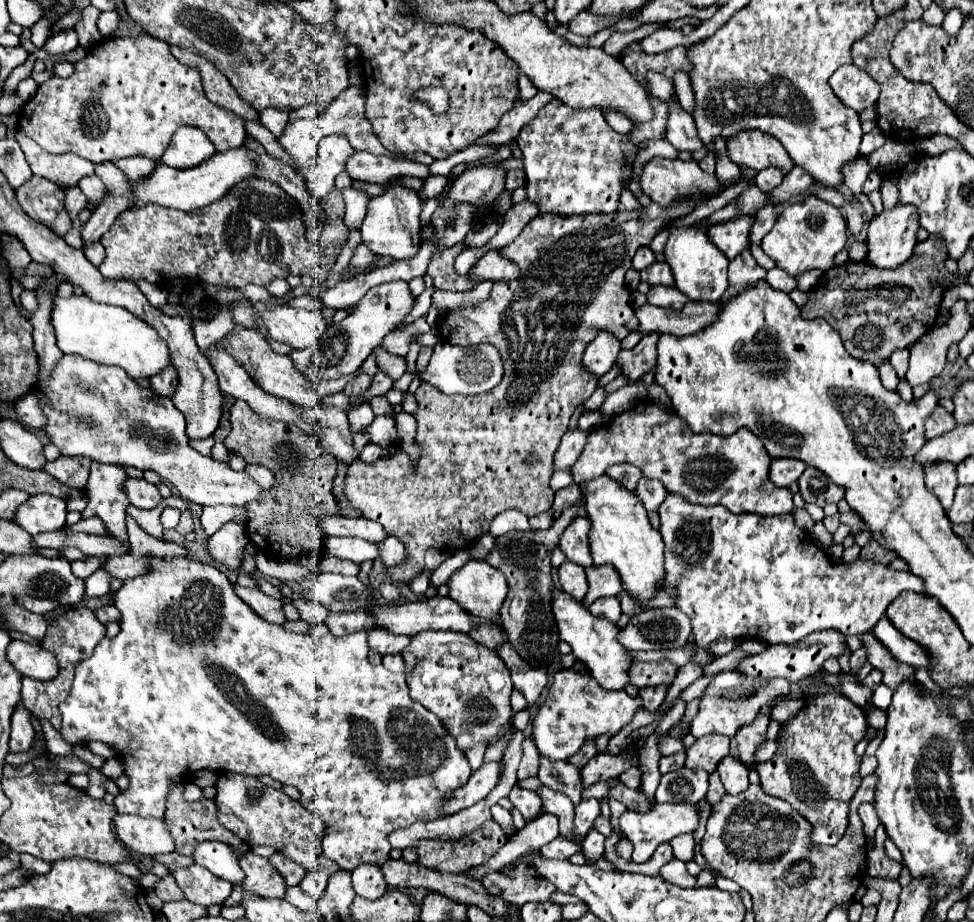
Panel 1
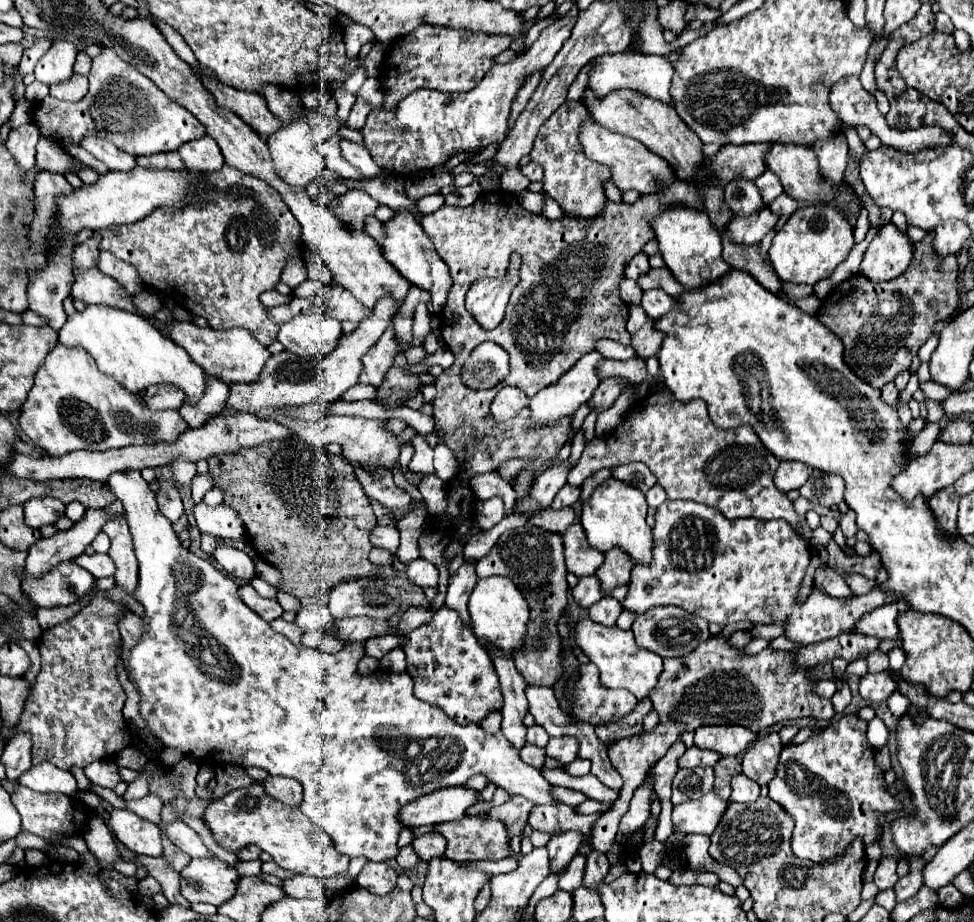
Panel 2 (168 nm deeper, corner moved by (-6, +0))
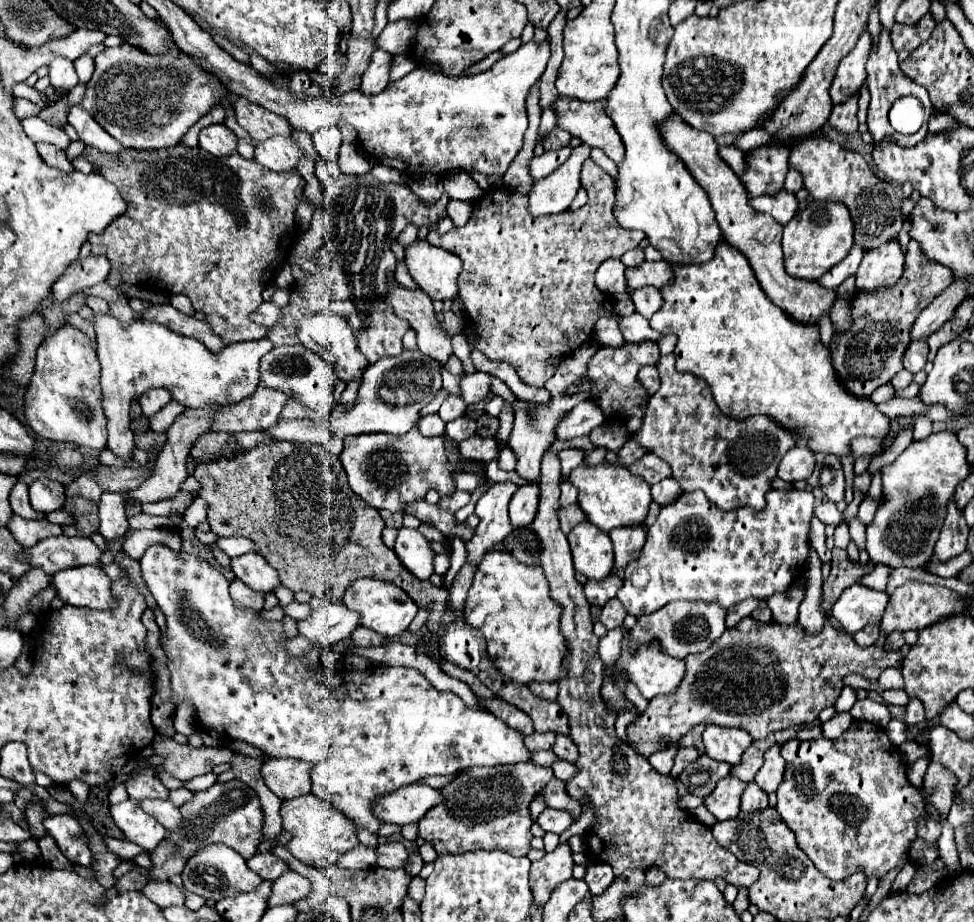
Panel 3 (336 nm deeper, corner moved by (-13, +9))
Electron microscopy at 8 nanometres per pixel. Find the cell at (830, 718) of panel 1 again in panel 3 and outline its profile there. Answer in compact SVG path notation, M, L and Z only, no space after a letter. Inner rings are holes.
M855 721L851 725L849 731L845 731L839 739L839 743L831 743L831 739L827 737L817 737L811 741L799 741L799 739L791 739L781 747L781 757L787 761L787 769L785 769L785 779L781 783L781 787L777 789L777 811L781 815L781 819L785 821L785 825L795 833L797 837L797 845L805 851L805 855L813 861L813 865L829 879L839 881L839 879L847 879L849 875L861 871L865 873L865 877L877 877L881 879L885 873L889 873L895 867L903 865L903 859L907 857L913 841L917 839L917 821L921 817L925 817L925 803L923 797L919 793L917 787L913 787L907 781L907 765L905 761L901 761L901 753L899 749L889 741L887 733L883 727L875 725L875 723L867 723L867 721Z

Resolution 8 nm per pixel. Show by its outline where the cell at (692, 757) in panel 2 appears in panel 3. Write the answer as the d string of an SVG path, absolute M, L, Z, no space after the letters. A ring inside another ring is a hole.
M693 747L679 749L677 755L675 755L675 765L673 765L673 769L671 769L671 775L673 775L673 777L679 777L679 773L685 769L685 765L691 763L693 759L697 759L697 751L693 751Z

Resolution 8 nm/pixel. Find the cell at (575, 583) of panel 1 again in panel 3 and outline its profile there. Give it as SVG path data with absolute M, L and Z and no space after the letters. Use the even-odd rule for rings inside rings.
M613 573L609 577L605 577L603 581L587 581L585 583L585 597L591 605L603 607L609 599L613 599L617 595L617 591L621 589L623 581Z

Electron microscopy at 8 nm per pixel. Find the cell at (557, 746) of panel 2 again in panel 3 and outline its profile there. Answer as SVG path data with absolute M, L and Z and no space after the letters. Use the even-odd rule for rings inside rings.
M557 735L553 753L563 761L569 761L569 763L577 761L577 745L573 743L573 739L569 735Z

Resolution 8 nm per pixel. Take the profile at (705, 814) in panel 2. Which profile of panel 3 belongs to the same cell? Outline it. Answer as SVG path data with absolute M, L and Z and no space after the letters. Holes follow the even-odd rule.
M729 775L717 783L715 791L705 797L707 809L717 817L717 821L725 819L735 819L739 815L739 805L741 805L741 795L747 789L747 783Z

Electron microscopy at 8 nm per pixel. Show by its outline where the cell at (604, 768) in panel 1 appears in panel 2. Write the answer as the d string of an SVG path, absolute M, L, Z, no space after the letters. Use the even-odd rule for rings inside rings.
M710 638L688 656L666 658L658 684L650 692L650 700L660 716L656 730L622 738L608 750L610 762L620 772L624 786L611 809L592 826L592 849L606 853L612 847L634 790L644 782L650 766L666 754L684 730L696 730L704 724L742 724L760 732L776 722L802 716L830 720L834 716L832 704L830 700L814 696L812 684L814 680L808 678L808 670L794 664L790 652L764 648L756 656L742 656L740 650L722 638Z

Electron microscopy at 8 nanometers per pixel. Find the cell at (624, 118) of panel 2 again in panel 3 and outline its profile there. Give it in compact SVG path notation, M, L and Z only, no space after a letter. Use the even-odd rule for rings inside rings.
M673 115L673 119L665 123L665 145L675 155L679 155L679 159L687 165L687 169L697 179L697 183L707 191L711 205L717 213L717 223L721 227L723 239L747 257L769 301L777 305L785 315L789 315L789 319L803 325L817 325L825 315L829 315L837 301L837 293L821 287L819 283L805 283L805 279L793 279L785 275L783 251L781 251L783 227L773 217L761 215L753 207L749 207L747 191L743 183L739 181L739 177L733 173L733 169L727 163L721 163L721 159L717 159L717 143L713 135L693 131L693 127L689 127L687 123L681 123L681 119Z

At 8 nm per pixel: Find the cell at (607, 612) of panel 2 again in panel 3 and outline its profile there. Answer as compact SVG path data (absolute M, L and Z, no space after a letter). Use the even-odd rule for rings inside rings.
M611 599L611 601L603 607L603 611L601 611L601 623L603 623L607 629L621 627L625 615L627 615L627 611L625 611L623 603L621 603L619 599Z

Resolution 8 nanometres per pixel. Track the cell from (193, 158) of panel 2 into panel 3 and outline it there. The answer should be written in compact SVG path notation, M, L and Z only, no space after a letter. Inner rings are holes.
M209 125L199 133L199 147L211 155L225 157L237 151L237 137L225 125Z

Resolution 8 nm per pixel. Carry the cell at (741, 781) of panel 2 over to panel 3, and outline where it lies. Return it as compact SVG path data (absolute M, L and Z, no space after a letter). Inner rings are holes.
M751 781L749 787L745 789L743 801L741 801L741 811L749 811L749 813L759 813L763 809L767 809L767 795L761 795L761 789Z

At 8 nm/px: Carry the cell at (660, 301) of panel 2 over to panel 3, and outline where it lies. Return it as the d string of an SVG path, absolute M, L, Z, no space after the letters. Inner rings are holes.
M641 287L631 293L635 311L641 313L645 319L651 319L653 313L661 307L661 293L655 287Z

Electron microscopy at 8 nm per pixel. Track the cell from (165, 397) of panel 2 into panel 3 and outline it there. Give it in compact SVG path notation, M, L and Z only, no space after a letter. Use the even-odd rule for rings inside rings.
M149 389L149 391L145 391L145 393L139 397L139 403L141 403L141 409L143 409L143 415L145 415L145 417L155 415L155 413L157 413L161 407L165 407L169 401L171 401L171 395L169 395L169 391L165 391L165 389Z

